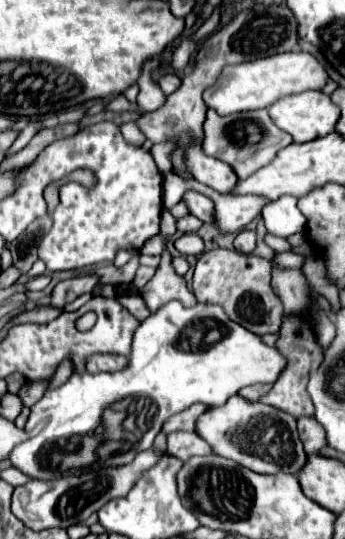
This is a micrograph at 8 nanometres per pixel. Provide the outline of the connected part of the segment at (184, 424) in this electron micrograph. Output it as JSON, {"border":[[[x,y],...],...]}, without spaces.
{"border":[[[194,404],[188,410],[174,414],[164,426],[162,432],[170,434],[170,432],[196,432],[196,418],[206,410],[204,404]]]}

